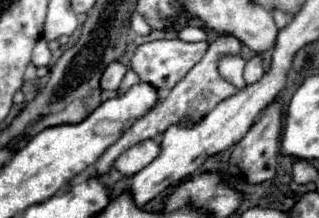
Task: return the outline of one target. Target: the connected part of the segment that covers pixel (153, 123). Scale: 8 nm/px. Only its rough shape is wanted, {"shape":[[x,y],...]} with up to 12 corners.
{"shape":[[233,35],[211,41],[207,55],[121,141],[99,157],[107,173],[123,151],[187,117],[197,125],[235,95],[219,61],[241,55]]}

